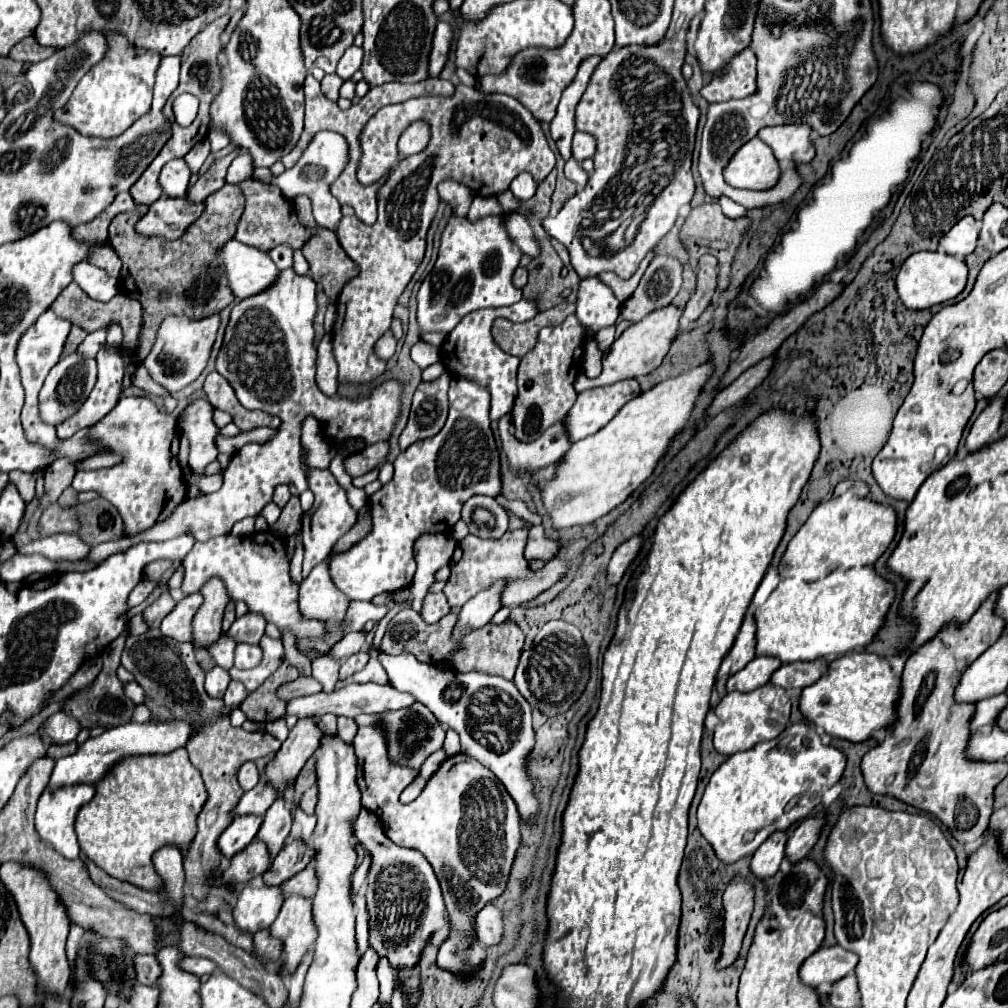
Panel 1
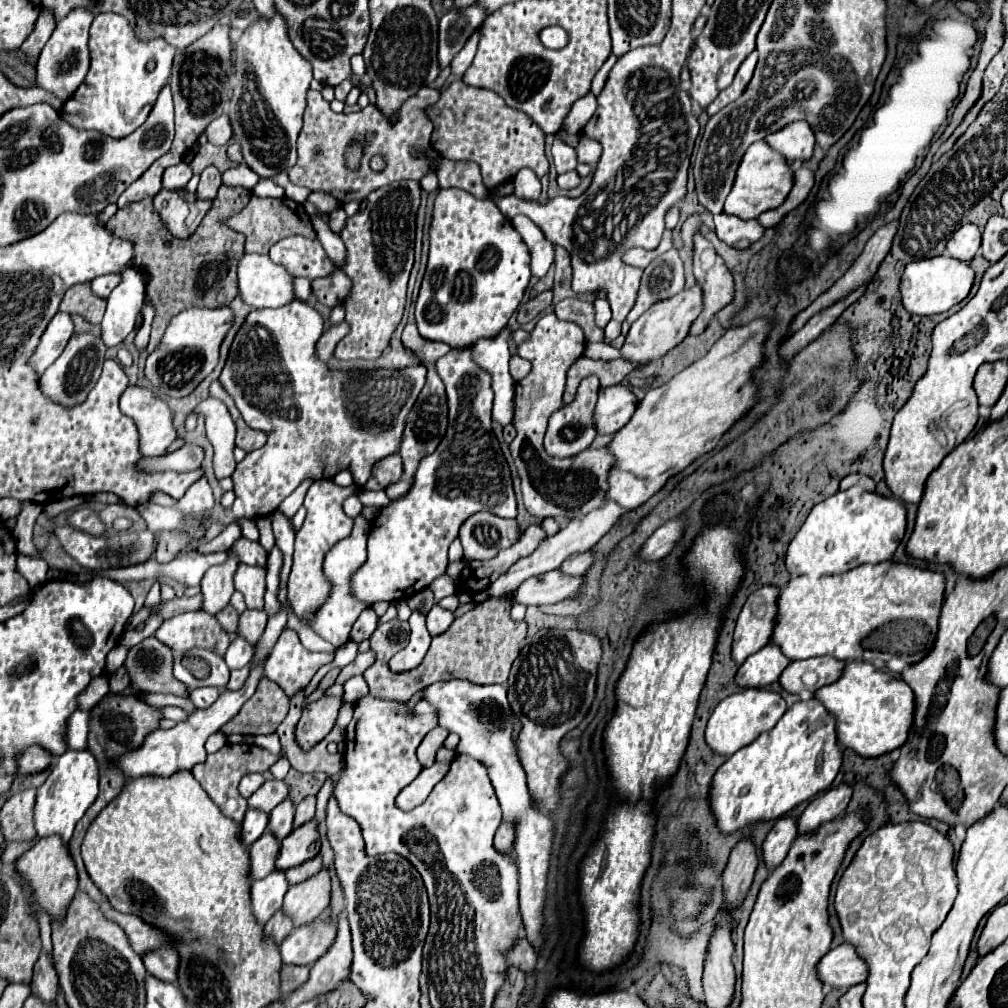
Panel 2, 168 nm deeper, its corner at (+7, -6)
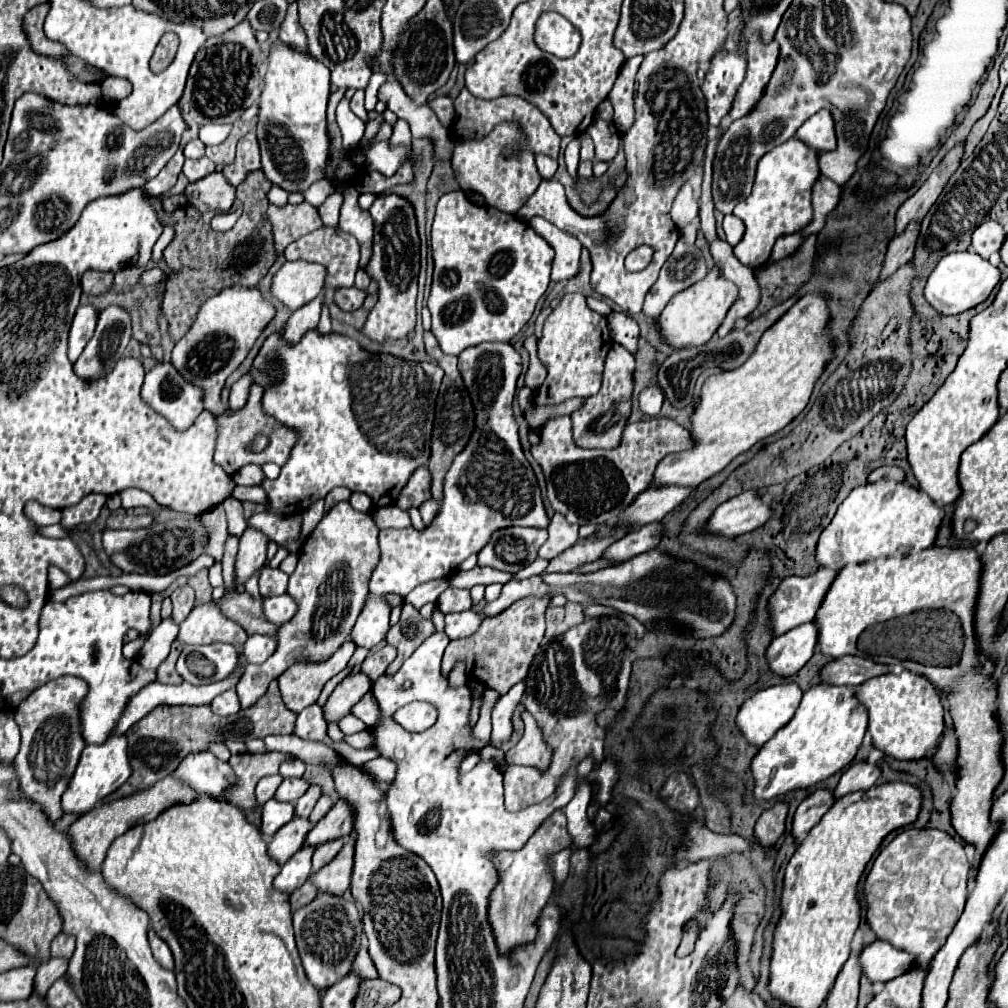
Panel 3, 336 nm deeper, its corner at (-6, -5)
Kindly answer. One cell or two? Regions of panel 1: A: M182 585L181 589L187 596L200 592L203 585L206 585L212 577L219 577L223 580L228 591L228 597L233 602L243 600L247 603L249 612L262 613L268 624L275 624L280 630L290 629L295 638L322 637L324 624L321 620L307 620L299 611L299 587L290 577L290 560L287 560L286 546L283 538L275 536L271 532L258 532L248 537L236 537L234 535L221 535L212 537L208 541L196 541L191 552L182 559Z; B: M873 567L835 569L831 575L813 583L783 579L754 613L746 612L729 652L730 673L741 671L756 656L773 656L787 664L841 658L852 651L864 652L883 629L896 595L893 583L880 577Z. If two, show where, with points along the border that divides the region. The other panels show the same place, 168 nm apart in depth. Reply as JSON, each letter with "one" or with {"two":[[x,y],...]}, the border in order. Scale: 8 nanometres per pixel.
{"A":"one","B":{"two":[[753,613],[755,634],[756,655]]}}

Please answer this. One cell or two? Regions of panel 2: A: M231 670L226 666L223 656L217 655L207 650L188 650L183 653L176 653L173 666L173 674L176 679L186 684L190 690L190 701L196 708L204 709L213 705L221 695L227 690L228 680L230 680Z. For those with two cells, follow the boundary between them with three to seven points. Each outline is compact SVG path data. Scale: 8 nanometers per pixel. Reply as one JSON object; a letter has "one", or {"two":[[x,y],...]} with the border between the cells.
{"A":{"two":[[190,691],[197,686],[205,685],[215,686],[221,691]]}}

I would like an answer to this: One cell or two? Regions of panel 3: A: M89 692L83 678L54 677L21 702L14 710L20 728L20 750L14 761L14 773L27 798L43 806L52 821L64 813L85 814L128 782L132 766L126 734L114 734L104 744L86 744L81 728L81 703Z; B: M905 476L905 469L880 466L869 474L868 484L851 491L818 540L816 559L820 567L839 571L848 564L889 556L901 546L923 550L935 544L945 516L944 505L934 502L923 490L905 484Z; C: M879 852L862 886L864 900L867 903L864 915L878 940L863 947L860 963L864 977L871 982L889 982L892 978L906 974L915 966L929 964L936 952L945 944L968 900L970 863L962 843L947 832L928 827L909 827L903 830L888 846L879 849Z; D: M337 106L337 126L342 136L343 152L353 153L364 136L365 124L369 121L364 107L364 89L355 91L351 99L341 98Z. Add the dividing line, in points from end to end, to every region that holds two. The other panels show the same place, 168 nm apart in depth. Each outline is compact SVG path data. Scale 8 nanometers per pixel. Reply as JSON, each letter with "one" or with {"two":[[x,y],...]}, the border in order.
{"A":{"two":[[86,744],[81,750],[77,765],[60,800],[64,812]]},"B":{"two":[[902,482],[883,477],[868,483]]},"C":{"two":[[878,939],[884,939],[892,945],[911,953],[915,957],[915,965]]},"D":{"two":[[350,99],[350,108],[365,123]]}}

